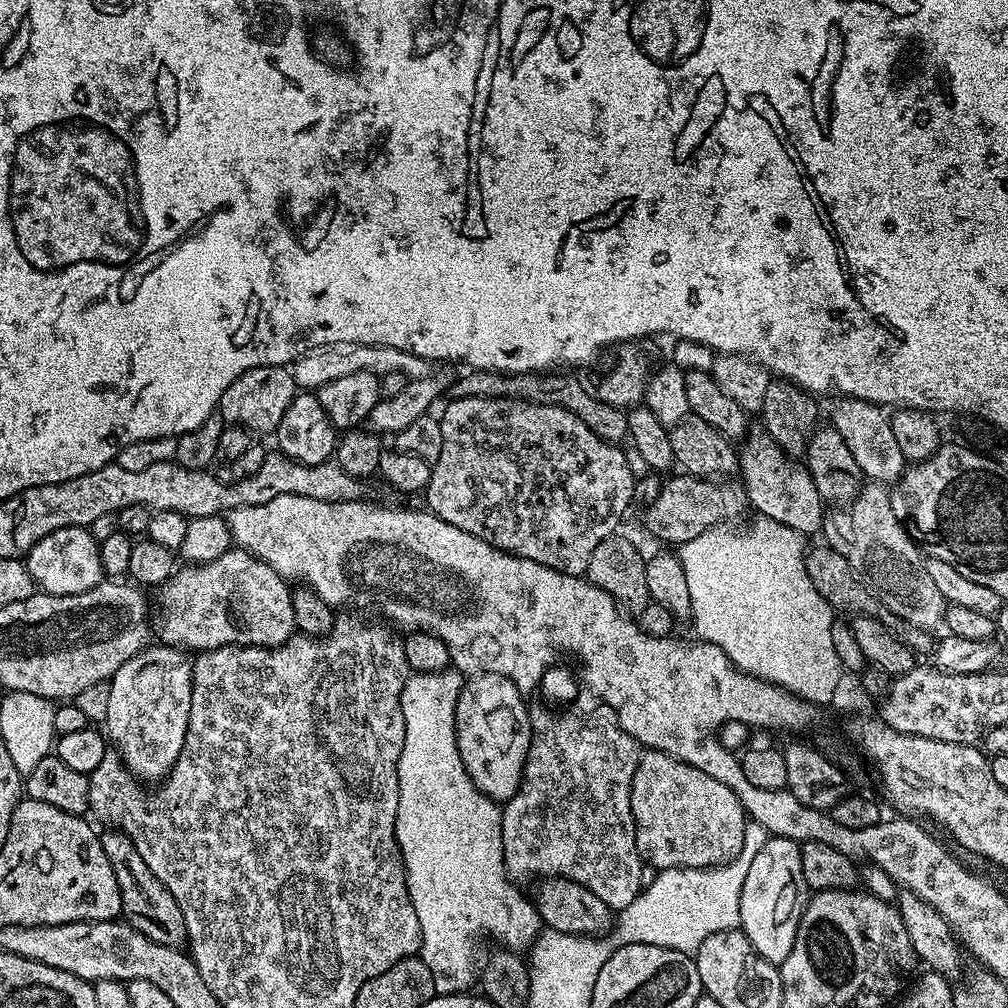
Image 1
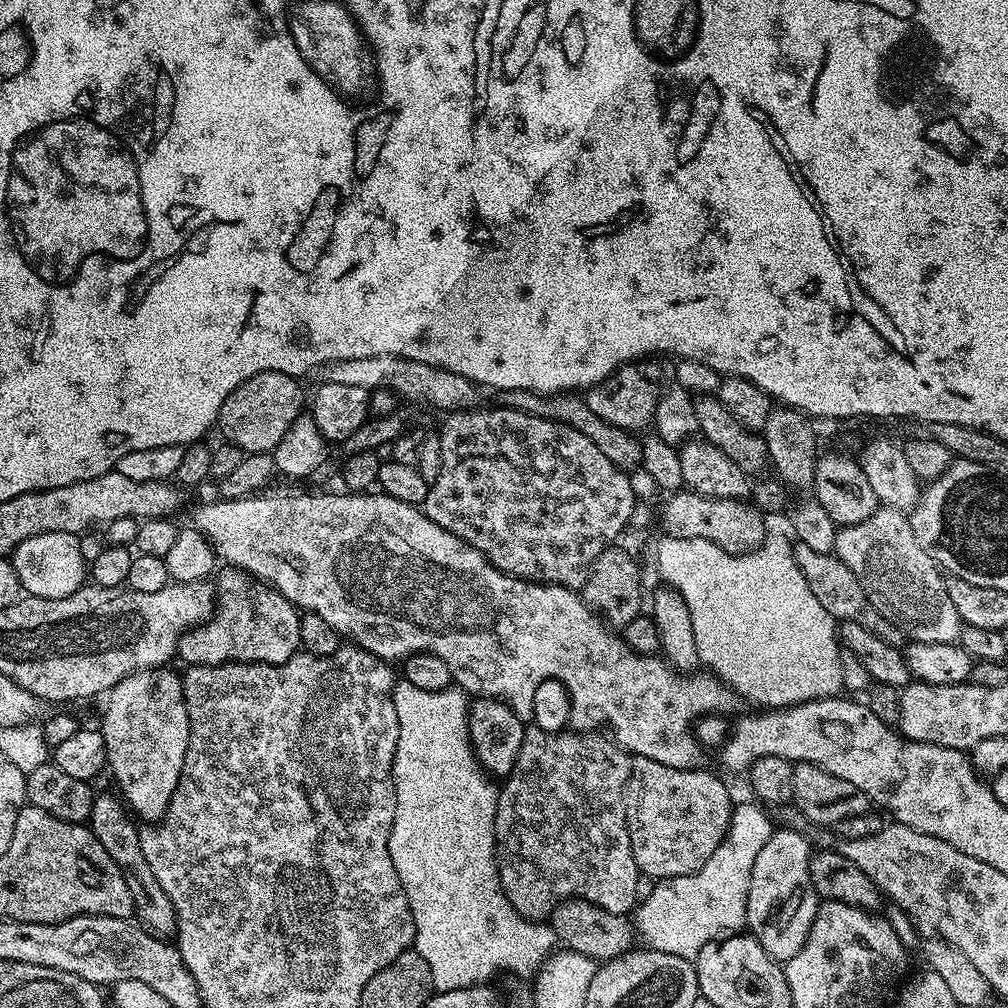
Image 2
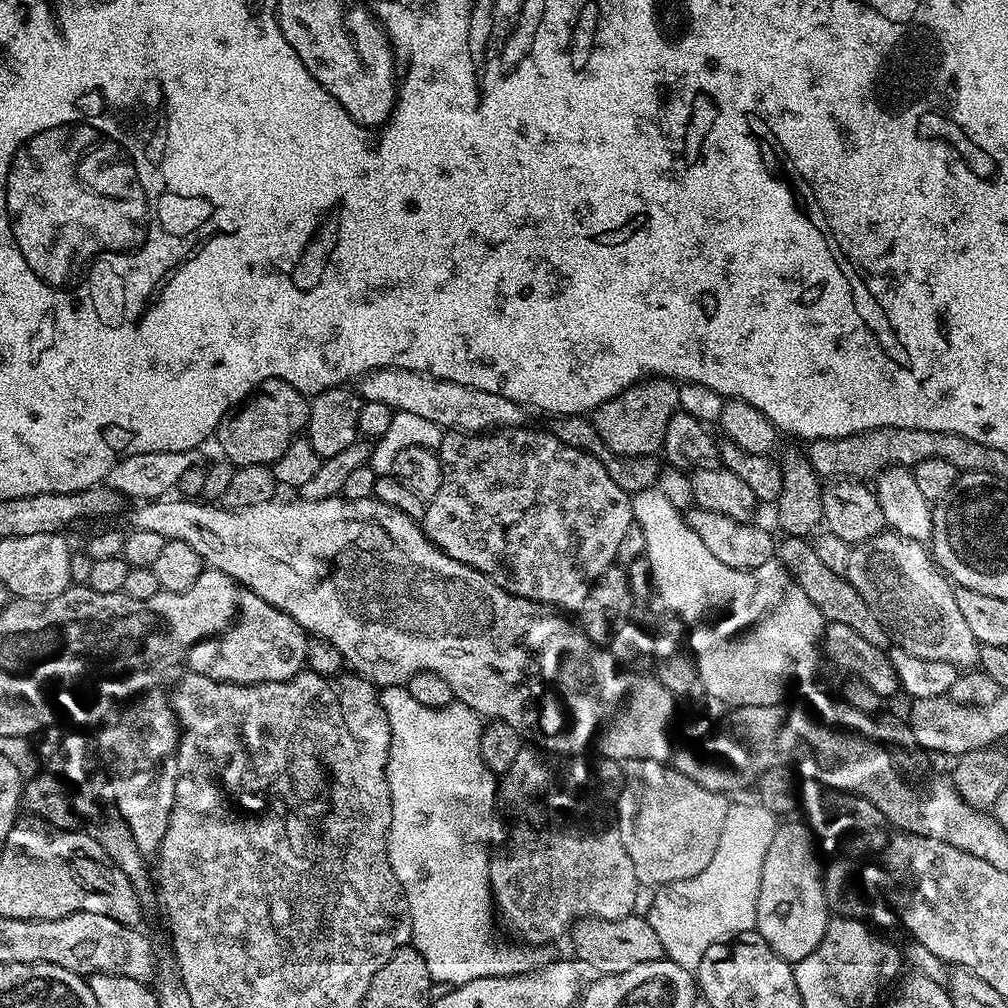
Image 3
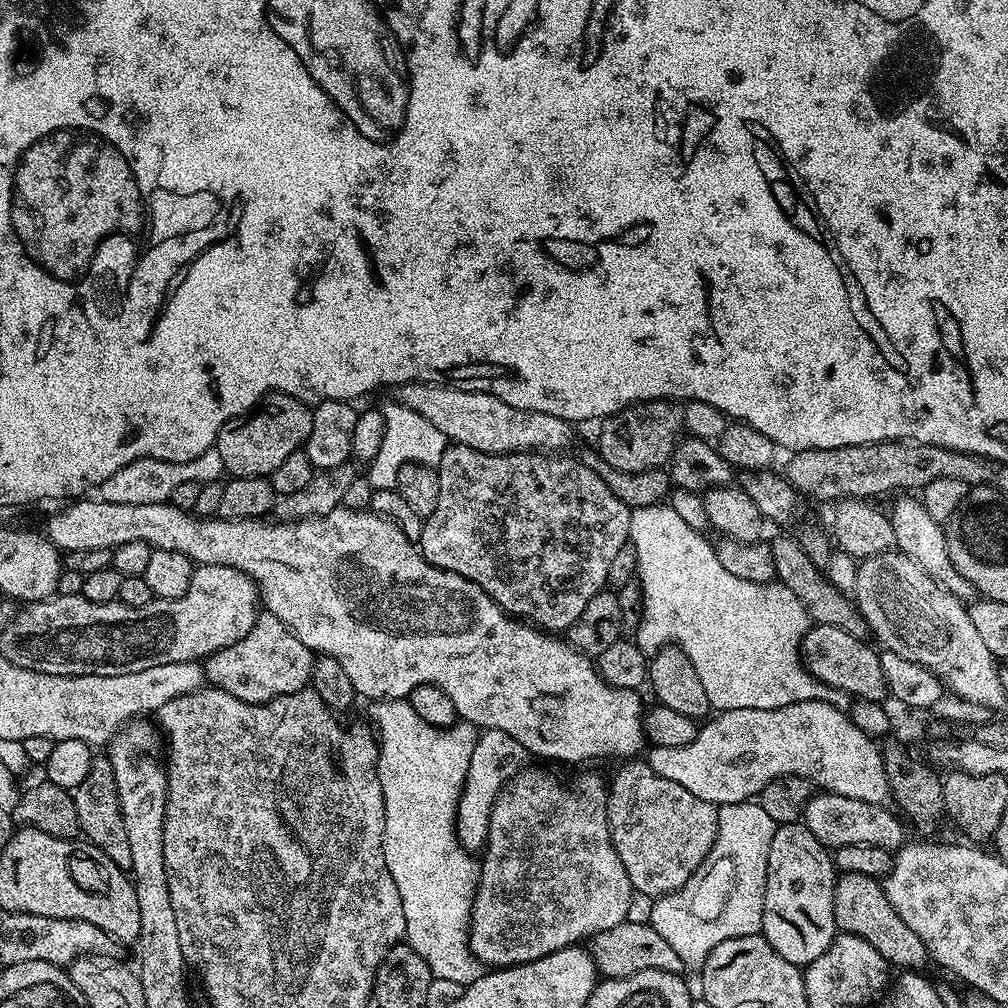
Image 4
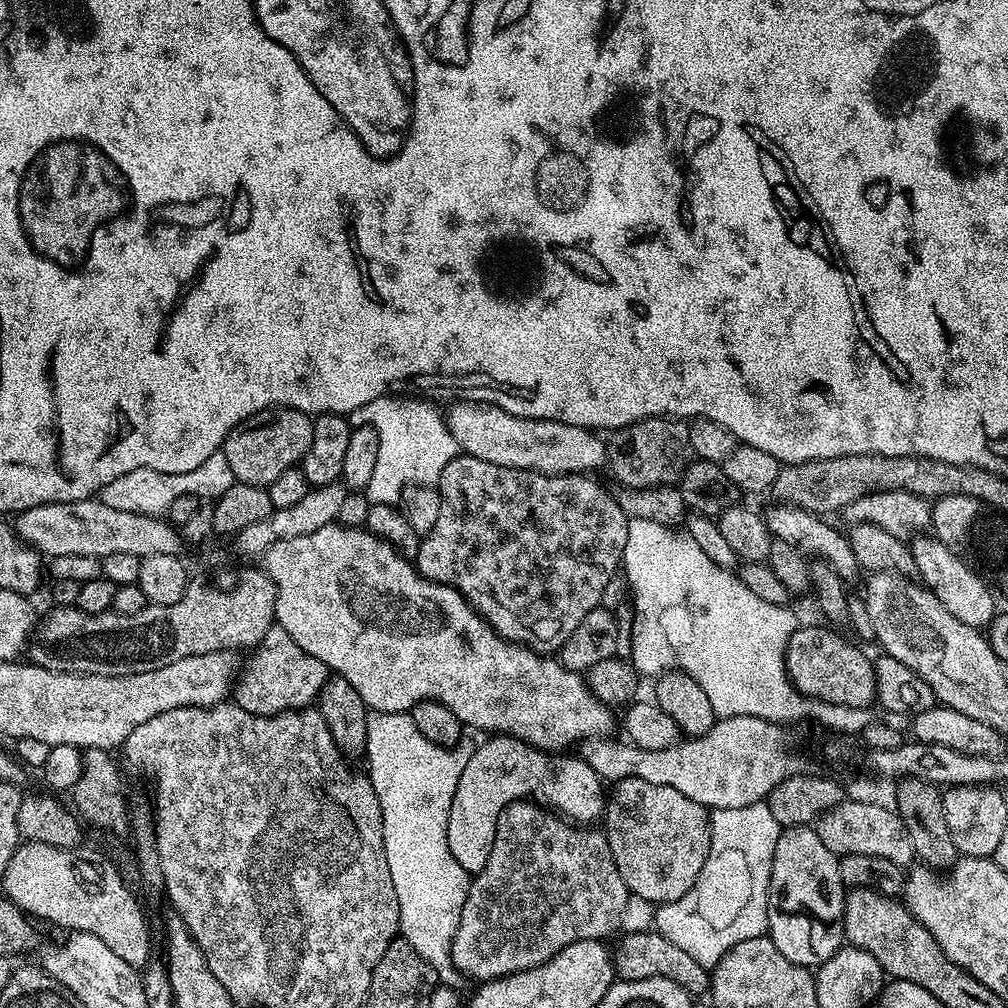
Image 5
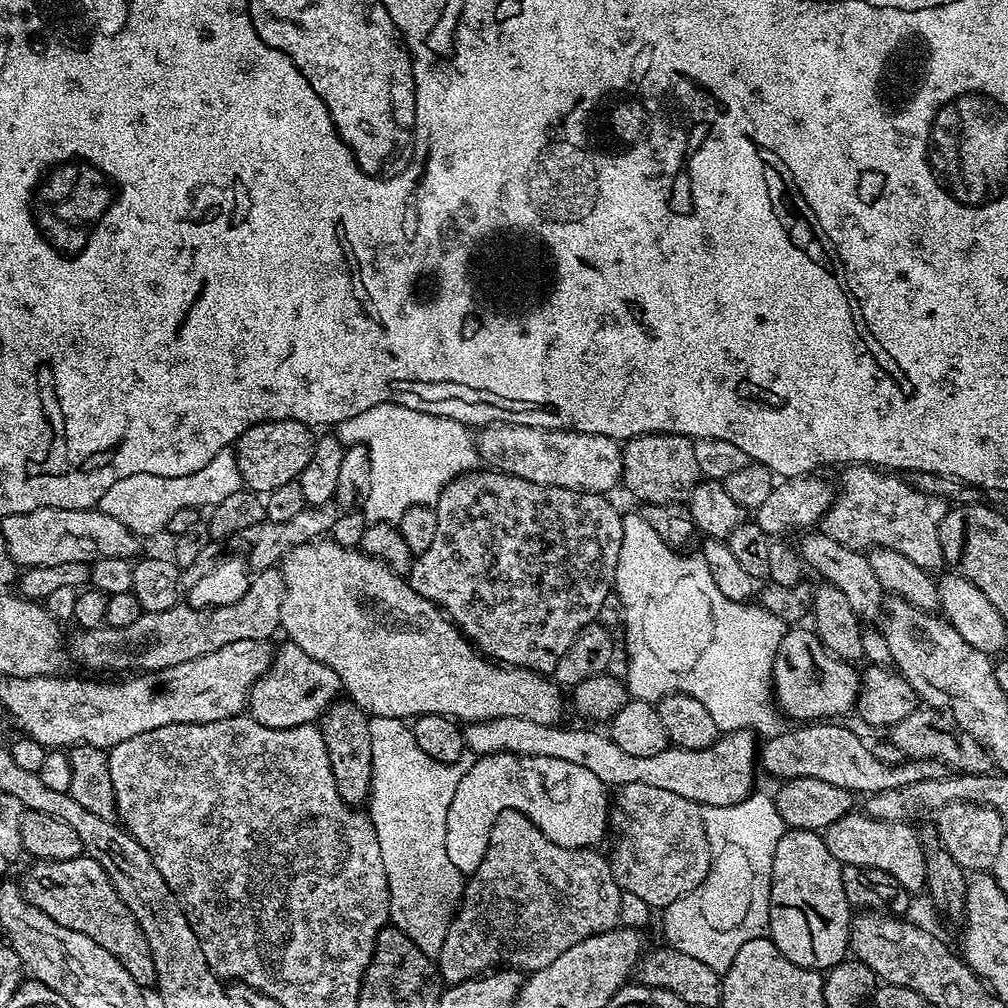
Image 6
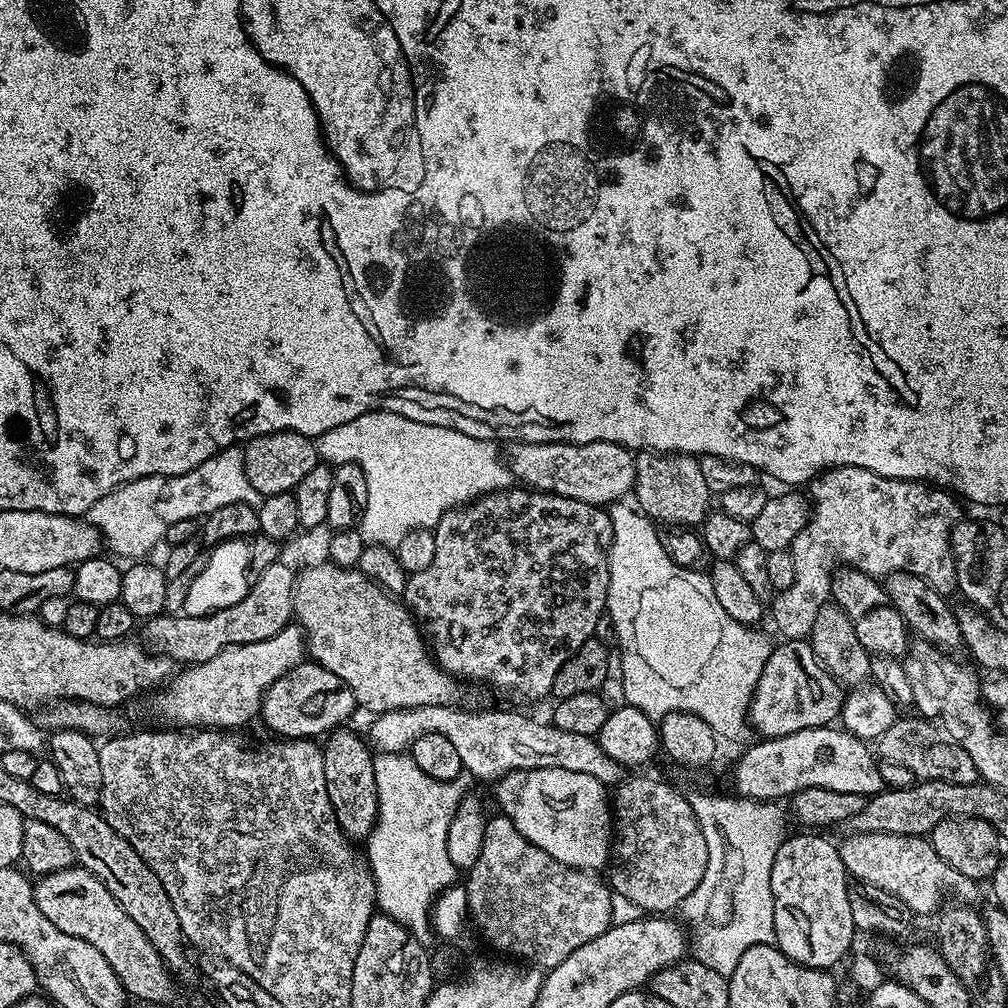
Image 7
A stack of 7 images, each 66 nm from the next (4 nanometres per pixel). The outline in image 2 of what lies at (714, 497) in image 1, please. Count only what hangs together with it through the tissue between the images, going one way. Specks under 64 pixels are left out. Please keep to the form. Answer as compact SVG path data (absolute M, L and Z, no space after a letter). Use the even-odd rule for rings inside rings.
M697 492L671 493L664 504L664 528L674 540L709 540L733 554L752 552L766 539L765 513L743 500L719 500Z

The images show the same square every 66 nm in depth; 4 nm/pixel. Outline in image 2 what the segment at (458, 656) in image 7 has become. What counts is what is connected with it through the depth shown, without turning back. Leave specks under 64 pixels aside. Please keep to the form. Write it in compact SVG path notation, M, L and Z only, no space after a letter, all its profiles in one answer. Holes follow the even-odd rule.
M477 406L462 412L450 412L443 417L444 425L438 428L440 445L442 446L442 466L438 478L431 481L428 493L423 502L423 510L442 530L448 530L458 538L462 538L474 550L481 552L495 568L520 580L539 582L542 584L561 584L564 588L583 589L595 560L607 548L615 545L620 538L620 531L626 526L630 516L634 497L630 486L630 476L610 458L606 458L594 442L569 424L561 424L555 419L547 420L544 416L535 416L532 412L523 412L520 408L484 408Z

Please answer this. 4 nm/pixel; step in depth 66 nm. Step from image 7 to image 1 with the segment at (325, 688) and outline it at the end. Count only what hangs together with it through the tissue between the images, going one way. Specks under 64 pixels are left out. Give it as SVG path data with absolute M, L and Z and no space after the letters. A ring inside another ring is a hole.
M233 546L226 554L222 554L222 558L214 558L205 564L177 567L172 577L165 584L159 585L158 592L158 636L160 632L159 639L165 644L171 644L173 648L191 650L196 654L231 644L242 644L250 648L277 648L296 632L292 605L293 589L289 581L283 580L271 566L243 548Z

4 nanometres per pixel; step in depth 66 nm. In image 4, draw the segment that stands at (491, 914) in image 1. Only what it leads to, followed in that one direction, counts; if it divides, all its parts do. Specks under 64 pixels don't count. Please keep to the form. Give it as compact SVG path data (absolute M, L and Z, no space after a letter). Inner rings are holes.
M407 699L374 700L367 707L368 716L372 719L370 724L380 746L376 769L378 770L378 782L382 786L382 798L386 810L386 818L384 819L384 857L386 858L386 866L398 886L398 894L402 894L402 910L406 914L406 930L404 931L406 943L422 957L426 962L426 966L430 966L432 975L437 981L445 980L448 984L460 984L459 986L473 984L486 971L485 965L481 964L468 948L468 927L472 924L472 907L476 897L476 887L480 881L480 866L474 859L473 853L467 852L458 842L456 837L456 811L466 782L466 774L470 770L470 757L474 755L478 729L475 724L467 722L449 724L446 728L435 728L430 722L425 722L422 718L418 718L418 714L414 714L414 710L408 705Z

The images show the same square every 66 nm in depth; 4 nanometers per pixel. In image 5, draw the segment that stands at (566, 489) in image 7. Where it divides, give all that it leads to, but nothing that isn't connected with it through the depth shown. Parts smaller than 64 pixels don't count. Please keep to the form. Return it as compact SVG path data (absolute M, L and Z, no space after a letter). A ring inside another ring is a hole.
M456 402L449 412L446 412L446 423L448 429L454 434L456 439L457 449L465 456L473 456L474 458L482 458L482 462L494 462L494 466L502 466L503 468L521 468L522 470L530 470L531 472L541 472L547 476L567 476L567 475L579 475L579 474L592 474L594 470L598 470L601 467L604 468L607 465L607 443L603 440L601 435L598 435L595 431L589 428L570 426L566 422L554 422L553 420L539 420L538 418L522 418L521 416L515 416L510 414L506 410L501 408L495 408L492 404L486 404L483 402L475 402L476 404L460 404L464 402Z

